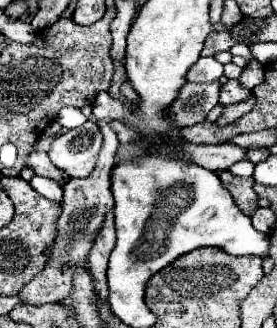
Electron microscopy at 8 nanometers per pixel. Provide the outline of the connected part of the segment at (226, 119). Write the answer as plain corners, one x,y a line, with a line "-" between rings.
250,96
250,98
246,98
246,100
238,102
238,104
224,106
224,112
222,112
222,116
218,118
218,124
220,124
220,126
228,126
228,124
236,122
240,116
244,116
246,112
250,112
250,110
252,110
254,102
256,102
256,98
254,98
254,96

